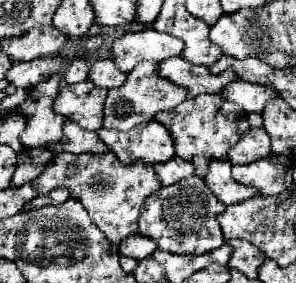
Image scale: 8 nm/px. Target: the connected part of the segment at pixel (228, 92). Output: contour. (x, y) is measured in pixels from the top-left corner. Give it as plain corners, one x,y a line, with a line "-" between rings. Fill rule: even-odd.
232,81
230,85
226,85
220,91
220,97
240,105
246,113
250,111
262,111
262,105
270,99
276,97
274,89
266,87
266,85
254,85
254,83
246,83
246,81

